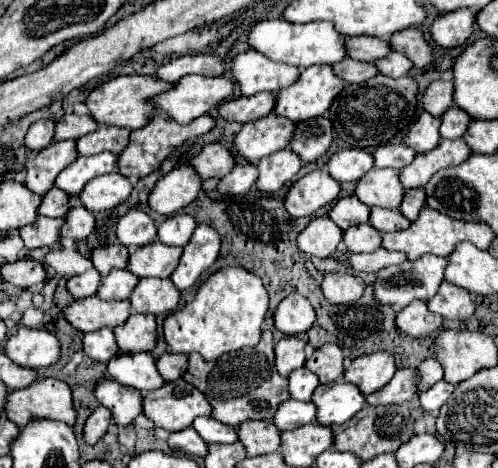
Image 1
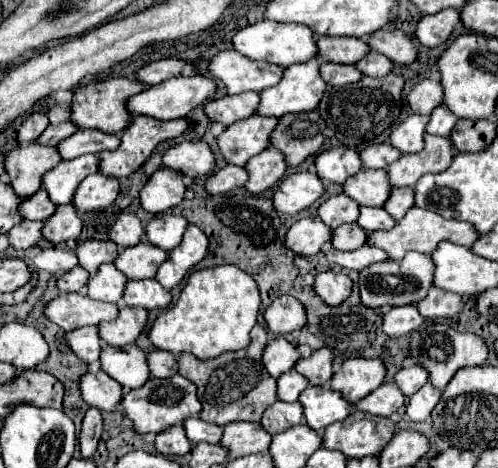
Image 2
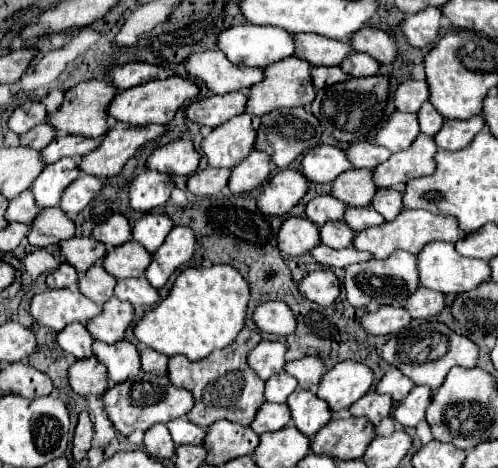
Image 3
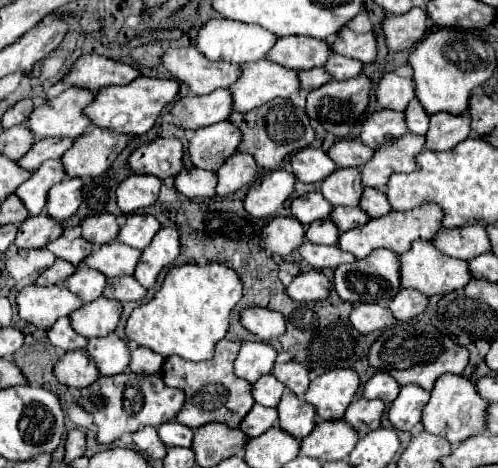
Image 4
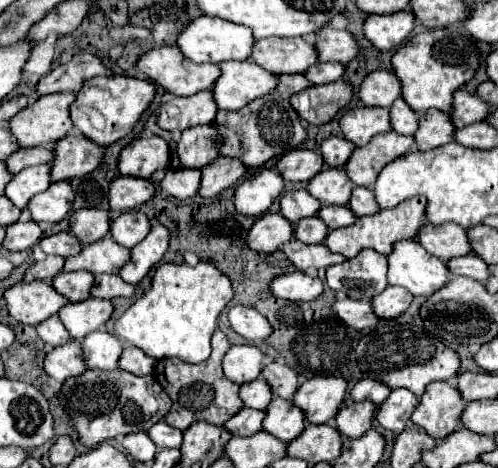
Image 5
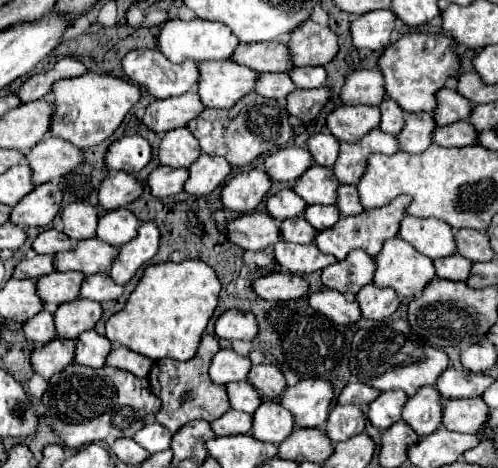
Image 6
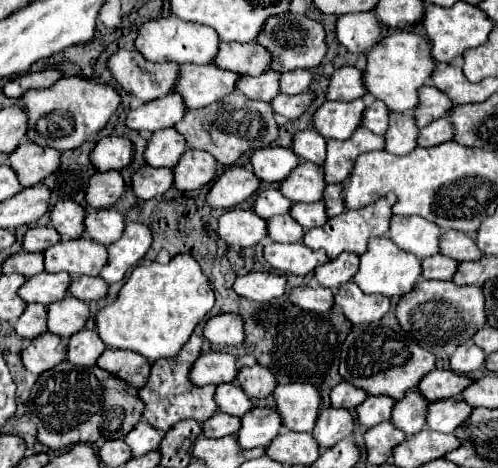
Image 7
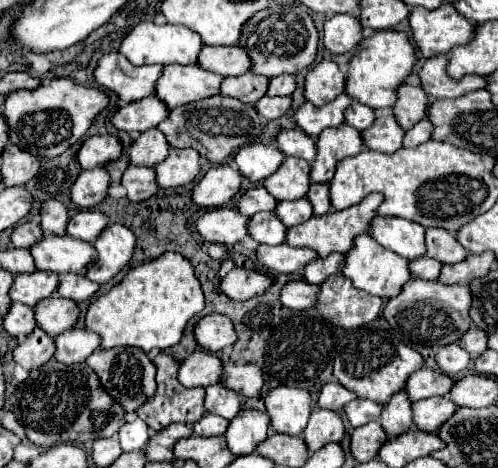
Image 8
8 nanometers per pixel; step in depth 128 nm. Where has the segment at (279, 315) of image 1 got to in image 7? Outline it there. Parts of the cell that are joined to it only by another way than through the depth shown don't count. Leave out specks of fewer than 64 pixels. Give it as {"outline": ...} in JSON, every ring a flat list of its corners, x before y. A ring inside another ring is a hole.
{"outline":[[238,314,212,316,204,326,204,338,220,346,238,346,244,342,244,320]]}

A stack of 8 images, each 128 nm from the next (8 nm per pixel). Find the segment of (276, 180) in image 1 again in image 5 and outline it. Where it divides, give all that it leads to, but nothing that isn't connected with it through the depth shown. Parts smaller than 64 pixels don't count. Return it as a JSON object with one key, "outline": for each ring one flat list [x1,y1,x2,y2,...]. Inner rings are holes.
{"outline":[[220,156,216,162,202,168,202,184,200,184,200,196,218,196,222,190,236,184,248,168,238,158,226,158]]}

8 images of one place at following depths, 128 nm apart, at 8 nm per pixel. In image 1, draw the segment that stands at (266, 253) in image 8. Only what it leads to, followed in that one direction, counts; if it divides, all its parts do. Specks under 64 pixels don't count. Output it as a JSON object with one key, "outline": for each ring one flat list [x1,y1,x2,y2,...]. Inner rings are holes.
{"outline":[[378,248,372,254,350,254,348,258,358,272,372,272,372,274,380,272,380,268,388,268,388,266,402,264,408,260,404,252,390,252,384,248]]}

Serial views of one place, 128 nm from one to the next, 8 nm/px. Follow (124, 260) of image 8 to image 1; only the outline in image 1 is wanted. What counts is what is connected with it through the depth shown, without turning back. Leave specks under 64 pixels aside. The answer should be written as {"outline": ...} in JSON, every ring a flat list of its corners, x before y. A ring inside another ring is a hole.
{"outline":[[198,224,192,240,184,246,178,268,170,276,178,290,188,290,218,258,220,252,220,234,208,226]]}

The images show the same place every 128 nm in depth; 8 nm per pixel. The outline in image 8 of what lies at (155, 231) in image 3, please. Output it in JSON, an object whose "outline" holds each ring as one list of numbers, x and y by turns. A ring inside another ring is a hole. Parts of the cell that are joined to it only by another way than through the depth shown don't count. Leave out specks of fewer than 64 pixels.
{"outline":[[78,210,68,224,68,234,84,242,94,242,108,228,108,224,108,216,100,210]]}

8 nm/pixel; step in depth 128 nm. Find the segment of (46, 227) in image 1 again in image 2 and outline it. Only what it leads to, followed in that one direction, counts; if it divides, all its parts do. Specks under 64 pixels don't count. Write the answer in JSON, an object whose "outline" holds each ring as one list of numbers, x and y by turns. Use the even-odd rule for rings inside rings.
{"outline":[[22,220,18,226,14,226,8,232,10,244,16,250,28,250,36,246,42,240,42,222,32,222,32,220]]}

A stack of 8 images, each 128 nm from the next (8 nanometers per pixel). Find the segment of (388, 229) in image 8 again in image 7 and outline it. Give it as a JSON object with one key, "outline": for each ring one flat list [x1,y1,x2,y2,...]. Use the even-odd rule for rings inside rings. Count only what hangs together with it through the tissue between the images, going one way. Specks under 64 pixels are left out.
{"outline":[[392,216,390,238,422,260,440,252,440,228,420,216]]}

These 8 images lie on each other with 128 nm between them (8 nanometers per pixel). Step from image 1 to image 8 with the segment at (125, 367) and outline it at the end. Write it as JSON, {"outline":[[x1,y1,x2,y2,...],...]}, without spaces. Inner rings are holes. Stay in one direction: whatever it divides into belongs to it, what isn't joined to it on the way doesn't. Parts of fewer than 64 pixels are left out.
{"outline":[[66,330,56,338,56,354,54,358,62,364,78,364,86,362,86,358,100,348,100,336,90,330]]}

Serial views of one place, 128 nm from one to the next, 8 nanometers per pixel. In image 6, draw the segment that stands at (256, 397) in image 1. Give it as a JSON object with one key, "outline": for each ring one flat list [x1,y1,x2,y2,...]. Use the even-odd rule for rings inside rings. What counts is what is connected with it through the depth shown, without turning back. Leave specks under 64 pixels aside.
{"outline":[[204,334,200,348,198,348,198,354,192,360,178,362,172,358,162,358,162,360,154,362,148,380,150,380,152,392,162,400,162,408,156,414,156,422,166,426,172,434,196,418,212,422,230,410,226,386,212,384,212,380,208,376,208,364,212,362,212,356,218,350,220,350,218,338,212,334]]}

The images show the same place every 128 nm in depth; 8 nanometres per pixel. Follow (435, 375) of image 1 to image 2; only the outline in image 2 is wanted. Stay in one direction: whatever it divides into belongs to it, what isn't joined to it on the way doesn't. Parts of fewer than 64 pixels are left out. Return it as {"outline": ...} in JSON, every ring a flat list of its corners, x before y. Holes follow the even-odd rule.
{"outline":[[410,364,396,374,396,384,406,396,416,394,426,382,428,382,428,370,420,364]]}

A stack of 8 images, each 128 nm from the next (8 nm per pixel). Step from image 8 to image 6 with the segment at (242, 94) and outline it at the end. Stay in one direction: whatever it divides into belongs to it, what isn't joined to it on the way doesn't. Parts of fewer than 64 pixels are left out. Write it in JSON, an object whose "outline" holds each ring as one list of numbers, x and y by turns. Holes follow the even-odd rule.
{"outline":[[262,74,256,82,256,94,266,98,286,98,296,90,288,74]]}

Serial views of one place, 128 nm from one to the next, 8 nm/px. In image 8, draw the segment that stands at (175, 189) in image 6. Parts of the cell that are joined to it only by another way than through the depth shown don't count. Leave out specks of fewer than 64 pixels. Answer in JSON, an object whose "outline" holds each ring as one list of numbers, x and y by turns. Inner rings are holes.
{"outline":[[128,166,128,170,122,176,122,186,128,190,128,198,132,202,148,200,158,192,156,172,148,166]]}

